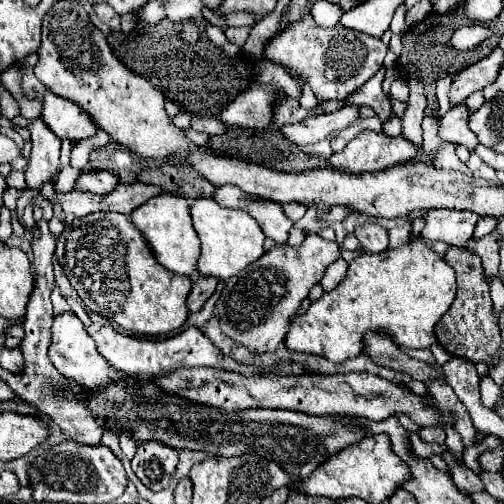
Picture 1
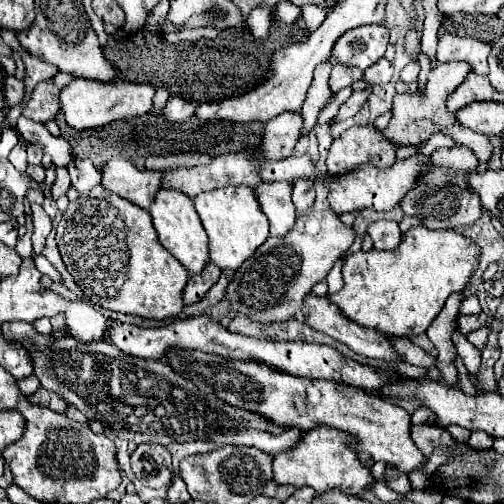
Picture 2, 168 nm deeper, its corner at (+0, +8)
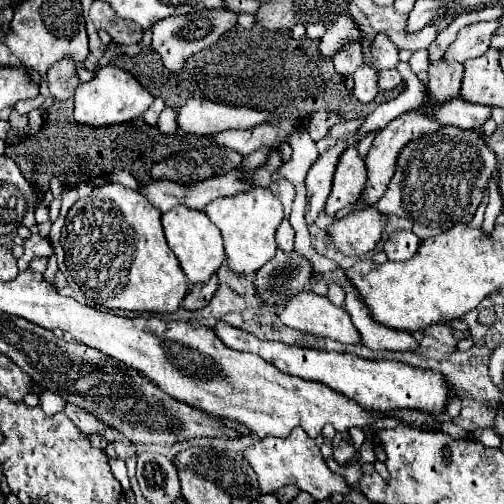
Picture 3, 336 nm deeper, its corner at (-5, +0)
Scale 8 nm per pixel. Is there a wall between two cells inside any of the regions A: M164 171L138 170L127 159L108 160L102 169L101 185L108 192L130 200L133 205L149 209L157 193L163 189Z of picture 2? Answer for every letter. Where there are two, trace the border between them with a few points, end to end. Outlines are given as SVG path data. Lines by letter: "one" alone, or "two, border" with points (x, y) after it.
A: one

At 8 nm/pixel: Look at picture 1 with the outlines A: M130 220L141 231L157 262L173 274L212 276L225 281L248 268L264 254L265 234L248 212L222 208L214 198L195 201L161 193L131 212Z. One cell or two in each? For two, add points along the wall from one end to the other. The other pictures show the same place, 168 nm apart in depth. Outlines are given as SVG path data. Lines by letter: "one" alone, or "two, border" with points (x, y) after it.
A: two, border (191, 202), (189, 204), (191, 224), (199, 241), (196, 273)

